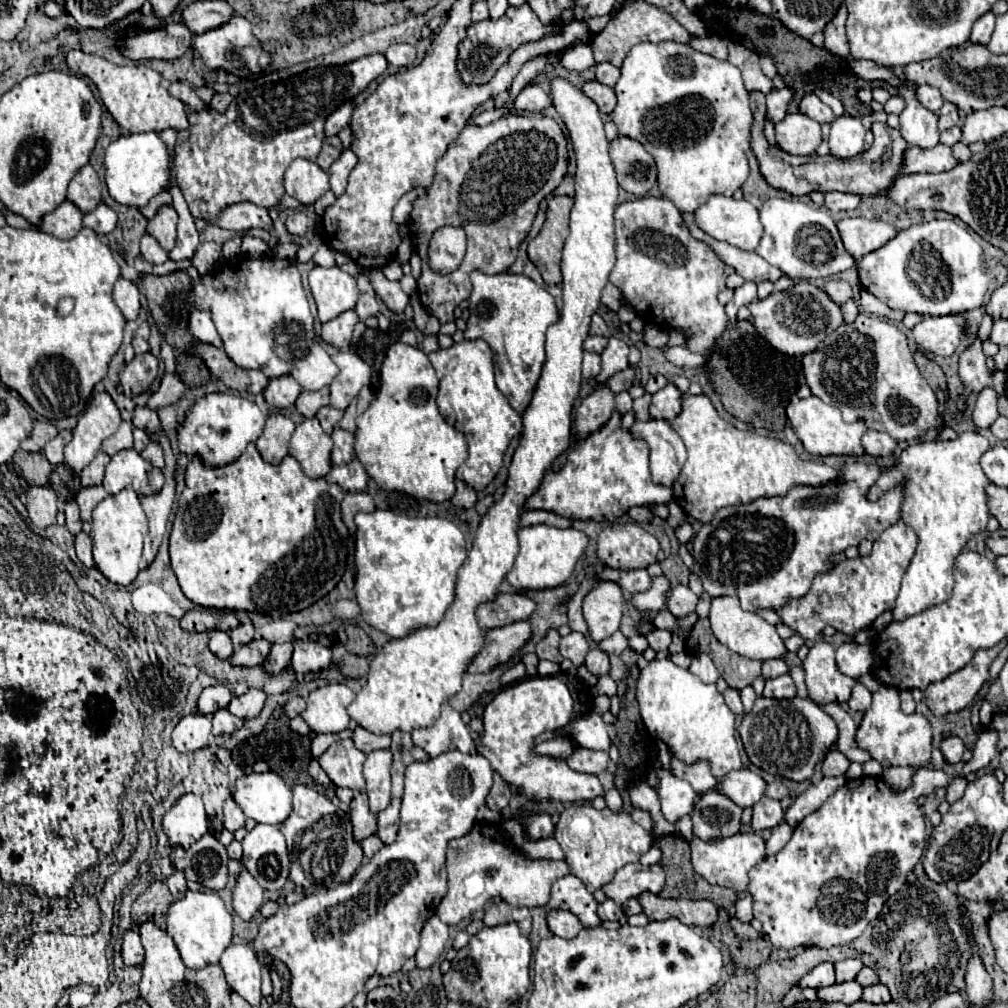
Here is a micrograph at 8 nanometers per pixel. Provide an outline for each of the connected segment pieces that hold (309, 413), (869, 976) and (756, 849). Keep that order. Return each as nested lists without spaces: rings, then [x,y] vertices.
[[[322,388],[322,390],[316,390],[316,392],[304,390],[300,394],[300,398],[296,400],[296,410],[304,418],[312,418],[320,408],[328,406],[328,396],[330,396],[330,390],[328,388]]]
[[[862,968],[856,976],[856,982],[862,984],[862,986],[872,986],[872,984],[878,984],[878,974],[872,970],[872,968]]]
[[[738,832],[734,836],[708,840],[708,842],[694,836],[690,840],[690,848],[692,848],[692,868],[704,880],[708,880],[710,884],[732,888],[738,894],[748,888],[748,872],[750,872],[750,868],[764,858],[764,840],[756,832],[746,832],[746,834]]]

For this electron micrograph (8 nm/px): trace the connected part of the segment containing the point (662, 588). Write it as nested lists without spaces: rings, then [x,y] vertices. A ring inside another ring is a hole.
[[[664,574],[656,576],[652,580],[652,588],[650,590],[640,592],[640,594],[632,594],[632,604],[638,610],[654,610],[654,612],[658,612],[658,610],[664,608],[668,590],[670,590],[670,580]]]

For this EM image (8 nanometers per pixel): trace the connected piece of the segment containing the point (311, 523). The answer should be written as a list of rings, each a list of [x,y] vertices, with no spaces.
[[[248,444],[246,452],[236,462],[232,462],[228,466],[222,466],[222,468],[208,470],[208,468],[202,466],[202,462],[198,458],[190,460],[188,468],[186,468],[186,488],[184,488],[180,500],[178,500],[178,512],[176,512],[176,520],[174,520],[172,534],[170,534],[172,568],[174,568],[174,574],[176,574],[178,582],[180,582],[182,592],[194,604],[200,604],[204,608],[246,610],[246,612],[266,614],[266,616],[272,616],[272,618],[280,618],[280,616],[300,612],[300,610],[312,606],[316,600],[324,598],[340,582],[340,578],[344,574],[344,568],[346,568],[348,528],[346,528],[346,524],[342,520],[342,512],[340,512],[342,498],[344,498],[344,490],[340,486],[326,482],[326,478],[310,478],[310,476],[306,476],[302,466],[292,456],[286,456],[278,466],[272,466],[272,464],[264,462],[254,444]]]

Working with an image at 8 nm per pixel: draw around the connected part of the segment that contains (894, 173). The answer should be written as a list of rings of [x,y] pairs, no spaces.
[[[750,92],[750,106],[754,112],[754,126],[752,126],[752,150],[760,162],[760,172],[764,174],[766,182],[774,188],[780,188],[788,194],[802,196],[810,192],[850,192],[860,196],[878,196],[892,188],[894,180],[902,174],[904,166],[904,150],[908,150],[908,144],[904,142],[902,134],[898,130],[892,130],[888,124],[874,122],[872,134],[874,144],[870,150],[862,152],[860,156],[854,156],[852,160],[836,158],[832,154],[828,156],[792,156],[784,152],[778,146],[770,146],[762,134],[764,130],[764,118],[766,118],[766,96],[762,92]]]

